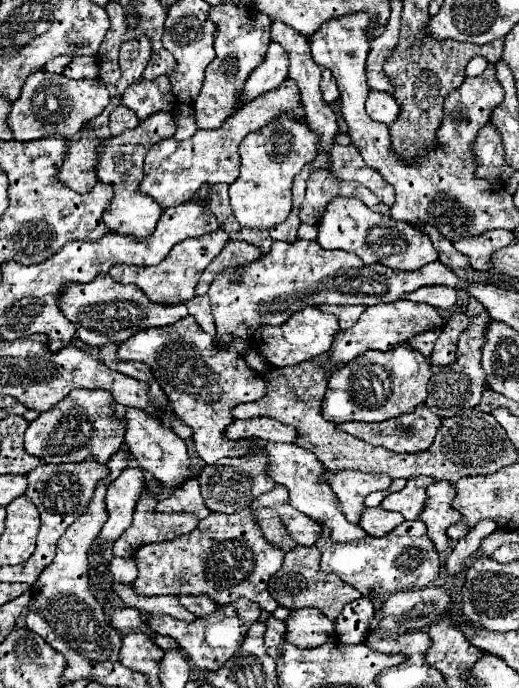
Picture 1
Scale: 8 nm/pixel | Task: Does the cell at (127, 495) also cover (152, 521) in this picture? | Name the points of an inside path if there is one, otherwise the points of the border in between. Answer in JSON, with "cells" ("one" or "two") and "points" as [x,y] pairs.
{"cells":"two","points":[[110,545],[113,543],[113,541],[116,541],[132,525],[133,515],[138,500],[140,499],[140,496],[145,492],[145,489],[147,488]]}

